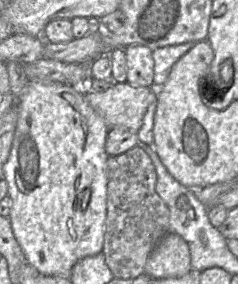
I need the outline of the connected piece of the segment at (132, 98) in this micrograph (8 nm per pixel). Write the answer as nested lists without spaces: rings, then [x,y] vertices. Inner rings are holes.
[[[113,82],[106,91],[84,90],[84,94],[88,103],[109,128],[125,127],[137,132],[142,125],[147,107],[157,100],[155,89],[134,86],[127,82]]]

